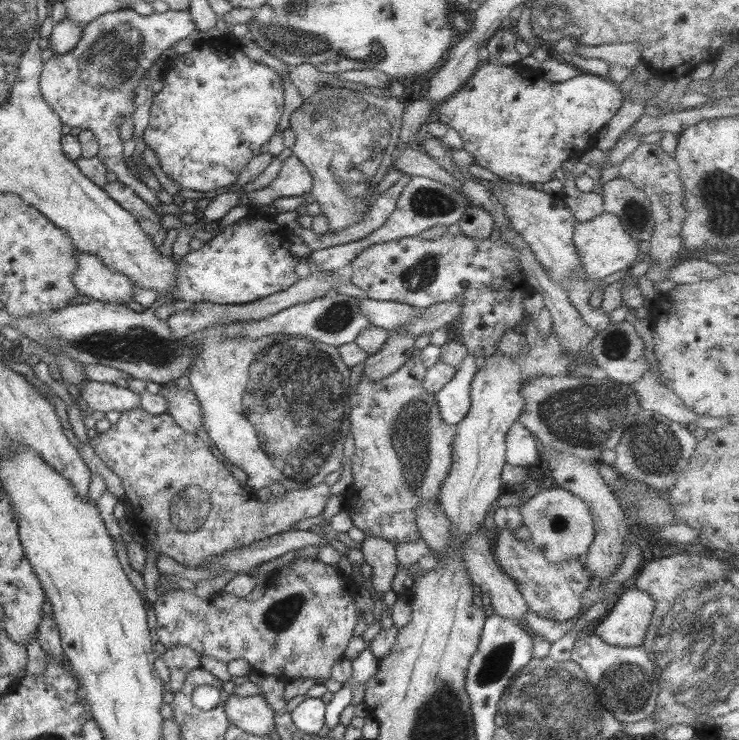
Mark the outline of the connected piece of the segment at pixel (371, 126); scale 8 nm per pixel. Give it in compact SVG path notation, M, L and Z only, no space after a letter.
M332 83L330 87L318 90L314 96L304 99L302 106L290 115L289 128L295 134L295 143L291 149L312 175L311 193L328 218L330 231L358 224L368 212L375 200L374 190L388 173L390 164L394 163L404 112L404 103L396 97L381 97Z

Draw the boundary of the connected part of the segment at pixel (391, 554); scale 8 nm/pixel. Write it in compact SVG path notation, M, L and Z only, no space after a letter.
M368 536L362 542L361 551L365 562L373 568L371 582L374 589L378 594L385 594L391 589L392 579L398 572L395 544L380 536Z

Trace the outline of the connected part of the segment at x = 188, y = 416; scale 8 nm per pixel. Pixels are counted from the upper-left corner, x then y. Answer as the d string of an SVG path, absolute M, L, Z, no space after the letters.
M177 387L160 388L160 394L166 397L166 412L172 415L178 426L186 432L194 432L204 424L204 415L200 410L200 401L191 390L178 390Z

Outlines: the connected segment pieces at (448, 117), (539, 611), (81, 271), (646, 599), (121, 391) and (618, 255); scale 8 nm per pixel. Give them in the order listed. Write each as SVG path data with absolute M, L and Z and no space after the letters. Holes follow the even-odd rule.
M490 62L482 63L476 71L449 99L443 101L439 105L437 112L439 114L439 121L447 124L449 128L453 128L458 132L463 142L463 148L469 152L473 158L474 163L480 165L482 168L492 171L492 174L504 179L510 183L529 185L531 183L545 183L550 182L554 177L554 170L558 170L565 160L572 156L580 158L588 150L594 147L594 142L598 137L600 129L610 121L610 119L618 112L622 106L622 93L617 85L612 83L607 77L602 78L598 75L584 74L575 76L566 82L550 83L546 79L541 79L533 73L533 70L526 69L520 65L502 66L500 64L492 64Z
M500 529L498 540L494 546L494 556L499 568L502 569L509 577L512 577L520 593L532 612L538 616L550 618L558 622L567 621L570 618L579 616L582 608L582 594L592 582L592 573L584 567L582 558L571 561L560 561L560 563L550 563L546 555L536 547L532 540L520 541L514 535L515 530ZM546 590L546 595L540 598L538 591Z
M78 250L73 282L80 294L94 301L123 305L134 295L133 283L124 274L111 272L100 258Z
M623 589L611 612L595 627L595 634L606 644L620 648L643 646L652 622L655 600L638 589Z
M88 380L80 387L82 398L87 402L90 412L126 412L140 407L140 396L129 388L118 388L112 384L92 382Z
M606 211L592 220L578 222L573 234L573 242L581 261L581 268L589 281L600 282L618 271L631 268L638 260L640 243L626 232L620 219Z

